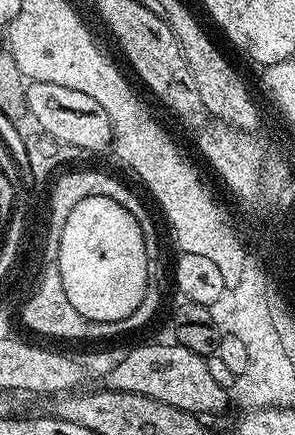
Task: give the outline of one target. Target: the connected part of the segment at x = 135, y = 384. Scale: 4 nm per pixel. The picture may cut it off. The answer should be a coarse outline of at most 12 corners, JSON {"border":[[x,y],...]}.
{"border":[[170,341],[136,346],[103,388],[197,415],[227,407],[207,358]]}

